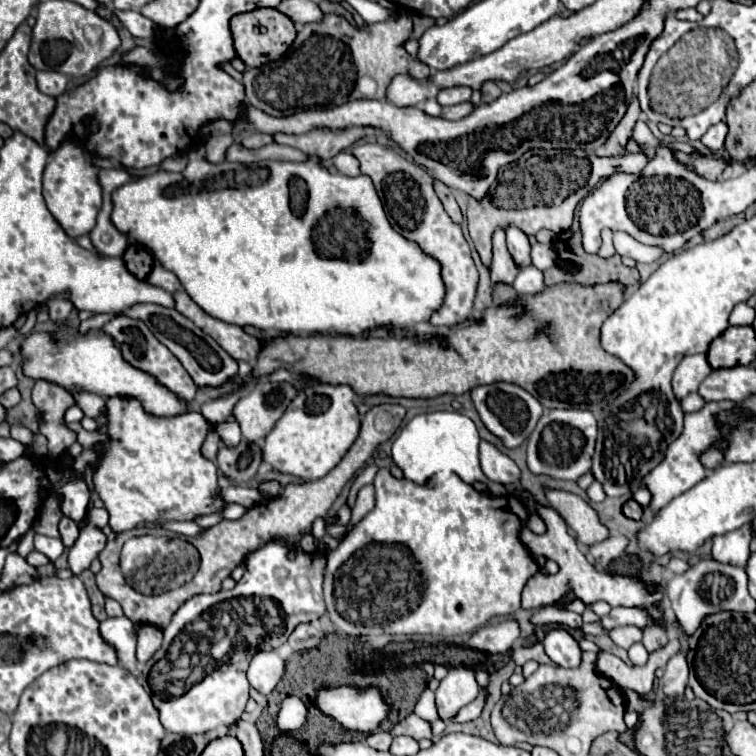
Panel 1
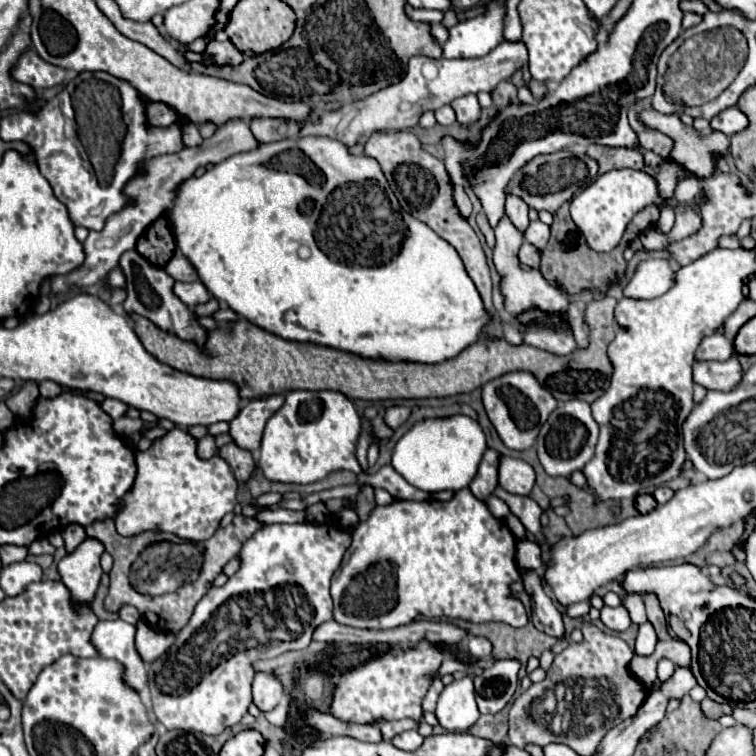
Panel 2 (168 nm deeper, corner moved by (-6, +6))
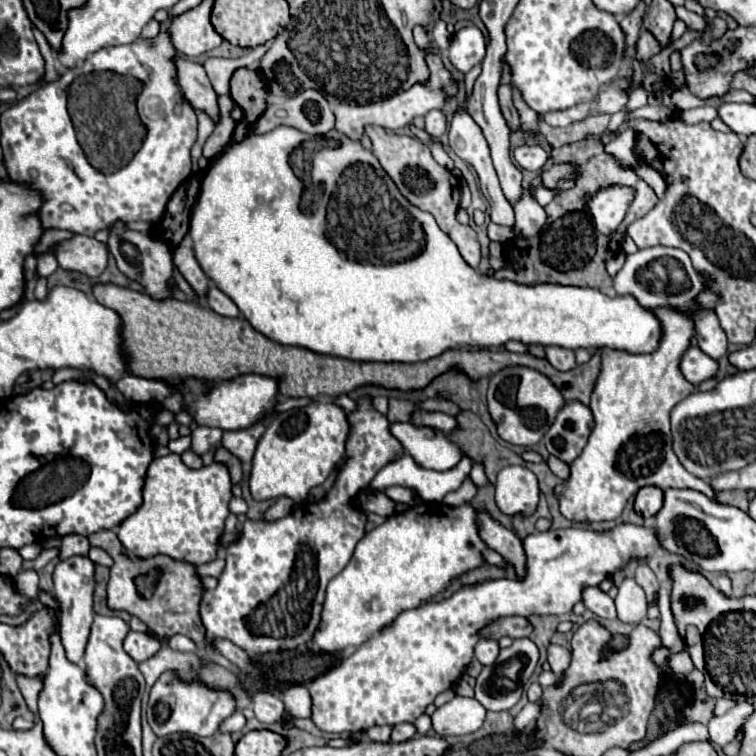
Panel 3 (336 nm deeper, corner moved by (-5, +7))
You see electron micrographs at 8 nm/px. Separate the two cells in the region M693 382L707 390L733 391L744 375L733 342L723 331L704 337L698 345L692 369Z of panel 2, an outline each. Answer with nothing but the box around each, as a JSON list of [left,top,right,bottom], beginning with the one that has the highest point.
[[694,331,733,362],[693,353,744,391]]

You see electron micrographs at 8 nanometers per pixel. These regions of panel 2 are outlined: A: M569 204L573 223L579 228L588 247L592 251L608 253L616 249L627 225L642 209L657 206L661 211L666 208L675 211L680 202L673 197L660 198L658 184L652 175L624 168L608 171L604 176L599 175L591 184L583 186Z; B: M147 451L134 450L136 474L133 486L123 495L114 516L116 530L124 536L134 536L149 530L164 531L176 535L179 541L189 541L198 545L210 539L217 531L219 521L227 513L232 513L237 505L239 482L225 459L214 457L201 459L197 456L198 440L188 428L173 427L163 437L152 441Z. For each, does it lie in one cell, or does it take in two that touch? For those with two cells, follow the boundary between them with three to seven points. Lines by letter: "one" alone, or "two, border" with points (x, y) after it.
A: one
B: one

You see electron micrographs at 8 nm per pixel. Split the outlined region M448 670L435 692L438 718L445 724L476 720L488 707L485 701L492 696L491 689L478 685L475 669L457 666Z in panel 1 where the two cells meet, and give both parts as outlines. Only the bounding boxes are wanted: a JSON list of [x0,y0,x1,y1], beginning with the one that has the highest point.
[[435,666,480,724],[452,687,492,724]]

